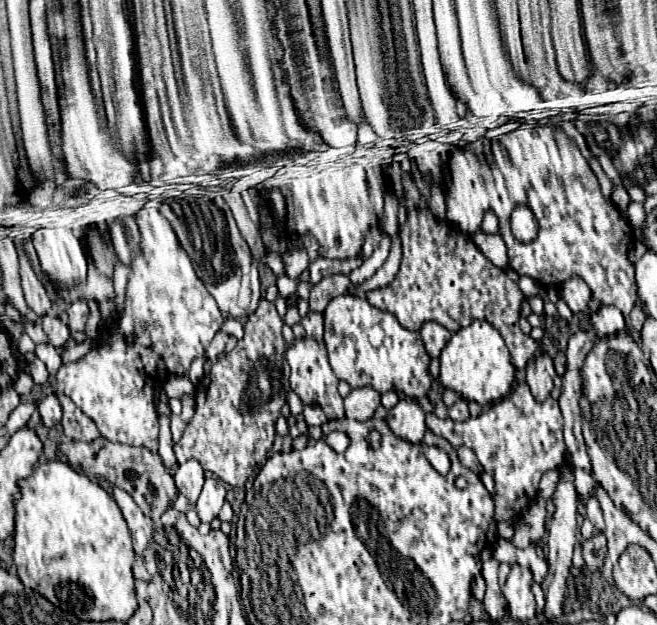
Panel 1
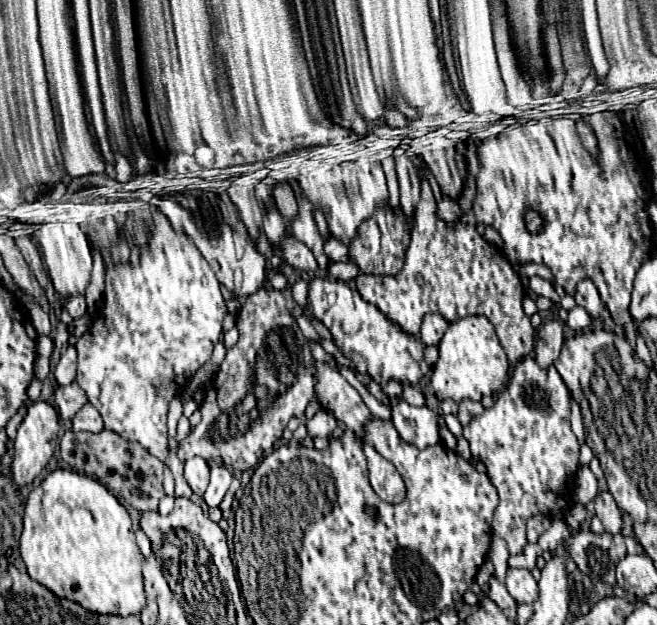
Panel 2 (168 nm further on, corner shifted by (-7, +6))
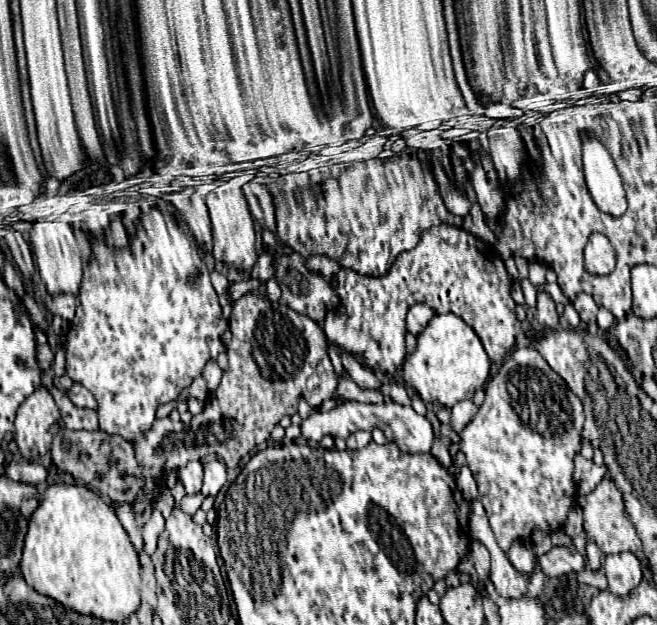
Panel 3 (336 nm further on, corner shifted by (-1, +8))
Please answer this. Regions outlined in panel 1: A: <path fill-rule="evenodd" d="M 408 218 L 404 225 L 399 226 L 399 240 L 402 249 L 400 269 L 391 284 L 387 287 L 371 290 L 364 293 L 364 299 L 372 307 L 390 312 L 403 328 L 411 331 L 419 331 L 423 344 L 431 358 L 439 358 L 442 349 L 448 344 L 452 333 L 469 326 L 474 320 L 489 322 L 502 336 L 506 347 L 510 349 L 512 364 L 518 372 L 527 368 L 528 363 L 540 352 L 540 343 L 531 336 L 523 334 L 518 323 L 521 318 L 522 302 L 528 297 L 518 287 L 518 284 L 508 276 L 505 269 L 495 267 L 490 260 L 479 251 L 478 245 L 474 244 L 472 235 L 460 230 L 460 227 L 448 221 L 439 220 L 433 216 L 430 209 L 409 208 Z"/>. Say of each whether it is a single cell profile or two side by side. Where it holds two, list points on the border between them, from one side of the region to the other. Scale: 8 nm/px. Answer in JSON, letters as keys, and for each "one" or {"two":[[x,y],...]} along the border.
{"A":{"two":[[419,330],[428,320],[432,320],[441,323],[453,332]]}}

